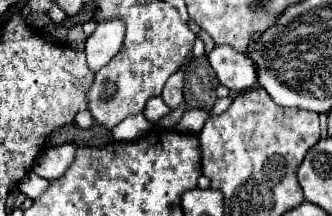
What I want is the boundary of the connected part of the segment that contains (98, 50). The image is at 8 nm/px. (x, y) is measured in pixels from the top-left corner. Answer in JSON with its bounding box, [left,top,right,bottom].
[86,22,124,72]

